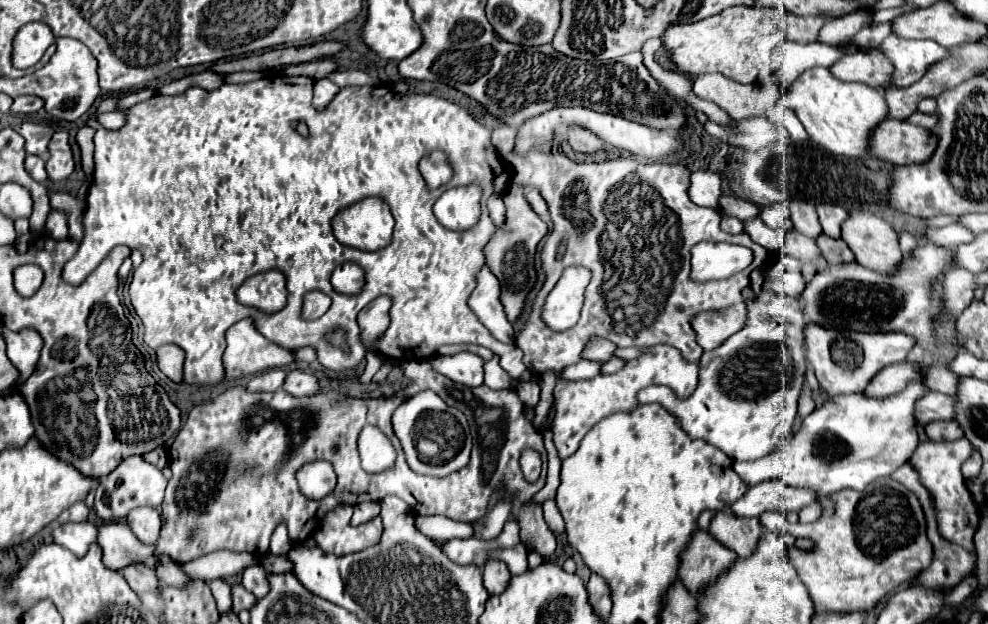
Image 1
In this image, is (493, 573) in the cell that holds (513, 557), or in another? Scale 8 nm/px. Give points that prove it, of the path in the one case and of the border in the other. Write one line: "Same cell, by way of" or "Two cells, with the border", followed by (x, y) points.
Two cells, with the border (487, 561), (498, 559), (502, 562), (505, 562), (508, 565), (508, 568), (510, 569), (510, 572), (513, 574), (513, 576)

